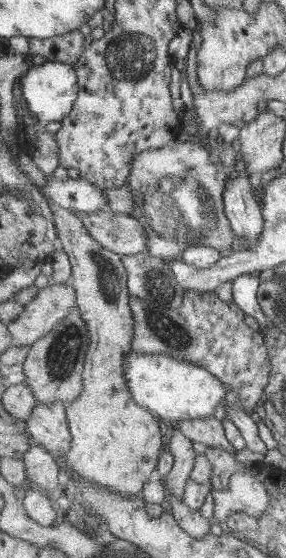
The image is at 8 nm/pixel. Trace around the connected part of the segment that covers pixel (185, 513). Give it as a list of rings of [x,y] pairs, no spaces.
[[[166,487],[166,498],[164,498],[164,502],[170,504],[170,509],[177,518],[179,525],[194,538],[201,539],[210,534],[212,520],[204,518],[200,511],[190,508],[183,500],[172,496],[168,487]]]

